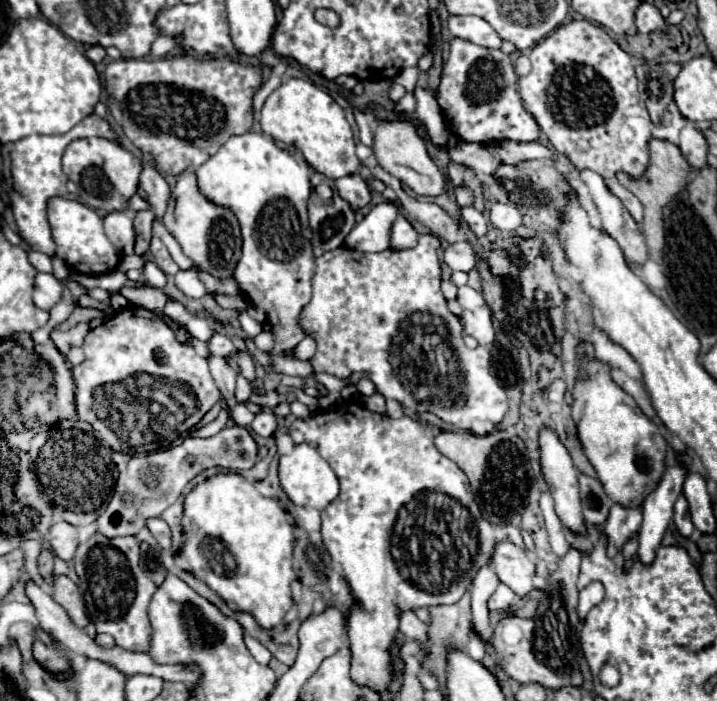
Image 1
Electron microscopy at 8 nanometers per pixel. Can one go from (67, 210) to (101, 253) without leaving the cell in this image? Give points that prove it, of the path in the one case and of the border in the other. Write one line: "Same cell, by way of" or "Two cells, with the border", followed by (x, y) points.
Same cell, by way of (84, 226)

